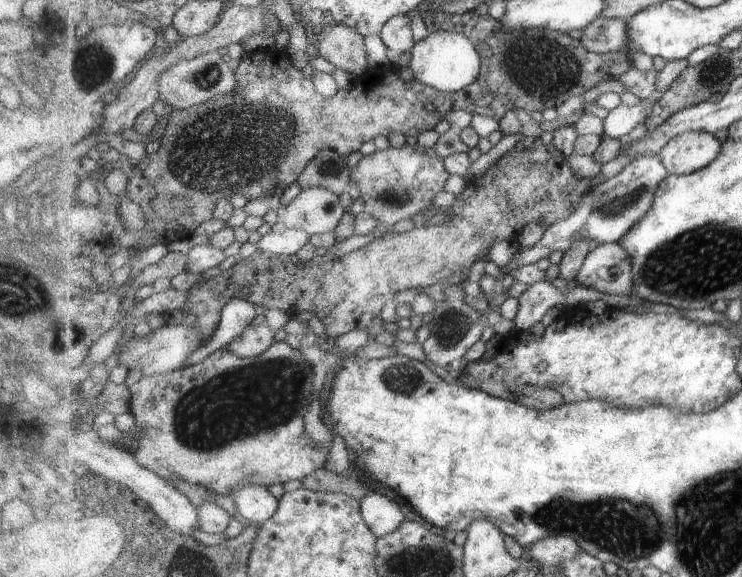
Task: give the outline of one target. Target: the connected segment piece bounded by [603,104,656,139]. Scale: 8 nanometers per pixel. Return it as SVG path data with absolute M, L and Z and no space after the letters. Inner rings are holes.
M621 104L611 111L605 119L603 137L611 137L614 139L624 138L626 134L630 134L639 124L645 121L648 122L650 120L650 114L652 114L655 108L656 104L650 108L651 110L645 110L640 104L636 106L624 106Z

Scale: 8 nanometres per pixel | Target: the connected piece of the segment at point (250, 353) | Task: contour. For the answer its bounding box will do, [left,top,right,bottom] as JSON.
[230,324,276,358]

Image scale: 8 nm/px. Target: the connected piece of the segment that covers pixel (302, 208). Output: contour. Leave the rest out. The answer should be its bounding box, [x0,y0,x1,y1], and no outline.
[282,187,347,235]

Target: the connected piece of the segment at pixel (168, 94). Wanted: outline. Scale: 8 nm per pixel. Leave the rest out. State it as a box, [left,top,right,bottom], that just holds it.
[159,51,238,110]

